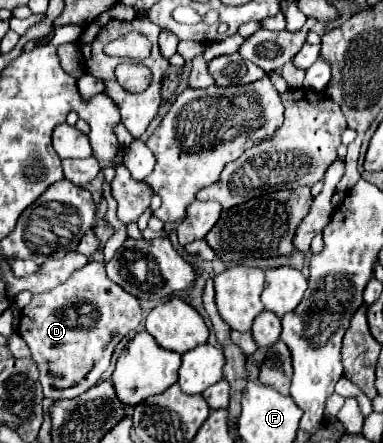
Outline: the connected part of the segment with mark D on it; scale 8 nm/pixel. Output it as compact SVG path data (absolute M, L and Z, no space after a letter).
M98 261L86 263L82 269L74 271L68 277L68 281L60 283L56 289L34 295L32 301L20 313L18 335L28 343L32 351L32 359L40 369L40 383L44 389L44 397L50 397L56 401L74 399L80 393L94 387L100 381L102 373L108 369L114 347L120 343L124 335L128 335L132 329L140 325L140 319L142 319L142 309L138 299L126 293L120 285L112 283L104 271L104 263L98 263Z

